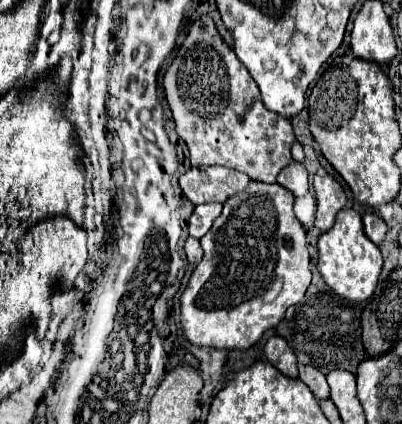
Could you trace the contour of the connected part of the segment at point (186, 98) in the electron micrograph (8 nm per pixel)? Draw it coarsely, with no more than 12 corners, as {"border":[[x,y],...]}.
{"border":[[211,16],[163,88],[191,166],[225,166],[301,198],[291,120]]}

